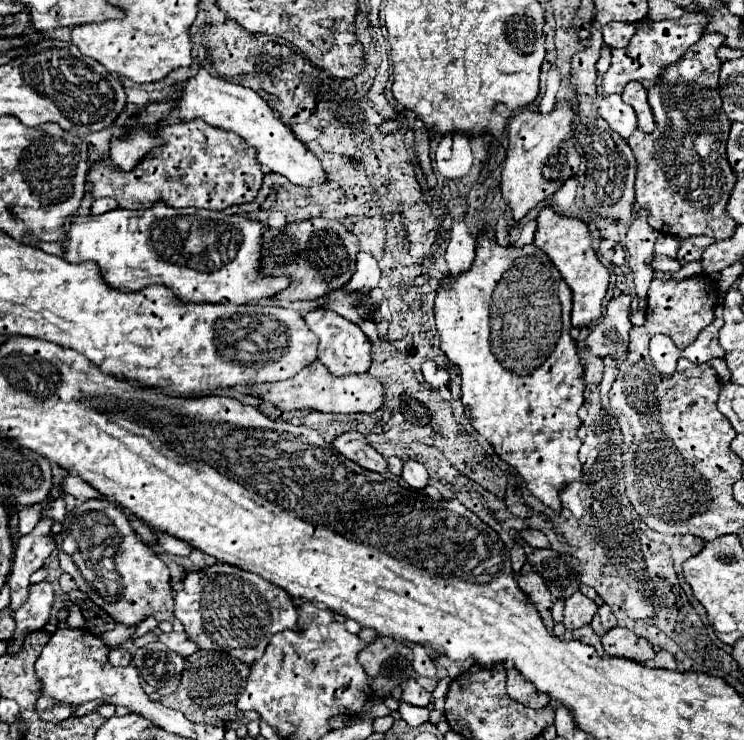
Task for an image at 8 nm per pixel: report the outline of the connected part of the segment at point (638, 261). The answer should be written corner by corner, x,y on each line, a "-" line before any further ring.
639,208
635,220
629,224
627,230
627,266
633,272
633,282
635,282
635,296
639,302
645,300
649,284
653,280
653,270
647,264
647,258
651,258
653,244
657,240
659,232
649,226
647,222
647,208

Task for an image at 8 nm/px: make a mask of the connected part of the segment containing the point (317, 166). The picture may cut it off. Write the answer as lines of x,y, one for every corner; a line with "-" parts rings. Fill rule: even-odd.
199,68
197,76
185,82
183,94
177,98
175,104
179,108
179,116
183,122
201,118
215,128
229,130
241,136
251,148
255,148
257,162
267,172
277,172
285,176
289,182
299,186
317,186
325,182
325,172
321,168
321,162
313,156
313,152
305,148
301,140
297,140
291,134
291,128
287,124
283,124
273,116
269,104
251,88
211,76
205,68

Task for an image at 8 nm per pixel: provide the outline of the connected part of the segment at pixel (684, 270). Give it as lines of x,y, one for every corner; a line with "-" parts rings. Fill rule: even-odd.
697,260
697,262
689,262
689,264
683,264
679,272
655,272
653,276
655,276
657,280
661,280
661,278
683,280
683,278
687,278
687,276
691,276
691,274
703,274
703,268
701,268
701,260

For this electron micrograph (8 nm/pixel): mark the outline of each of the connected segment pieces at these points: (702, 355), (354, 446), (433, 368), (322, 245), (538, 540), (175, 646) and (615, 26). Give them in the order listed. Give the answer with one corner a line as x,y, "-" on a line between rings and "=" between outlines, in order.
721,302
717,304
717,308
715,308
715,320
707,326
707,328
703,328
701,332
699,332
699,336
697,336
697,340
691,344
691,346
687,346
681,354
683,354
683,358
687,358
687,360
691,360
691,362
695,362
695,364
699,364
699,362
707,362
707,360
711,360
711,358
715,358
715,356
721,356
723,358
723,348
719,346
719,340
717,340
717,332
719,332
719,328
723,326
723,306
721,306
=
351,430
351,432
343,432
339,434
331,446
341,452
345,458
357,462
361,468
367,468
367,470
373,470
373,472
379,472
379,474
387,474
387,462
385,458
373,450
365,436
359,434
357,430
=
425,362
421,366
421,372
425,376
425,382
431,386
431,388
443,388
443,386
449,386
449,372
433,362
=
313,218
287,224
279,230
265,230
261,250
261,274
273,278
287,276
291,280
285,290
271,298
277,306
285,306
299,300
315,300
343,288
355,270
355,254
359,248
355,236
351,236
337,220
=
525,528
525,530
521,532
521,538
523,538
529,546
533,546
533,548
545,548
545,546
549,546
545,534
539,532
539,530
533,530
533,528
=
169,632
169,634
161,634
159,642
163,642
167,648
171,648
173,652
177,652
179,656
191,656
193,652
197,652
197,644
185,634
185,632
=
611,22
607,26
601,28
605,44
611,48
623,48
623,44
627,44
627,40
631,40
631,36
635,34
635,24
623,24
623,22

